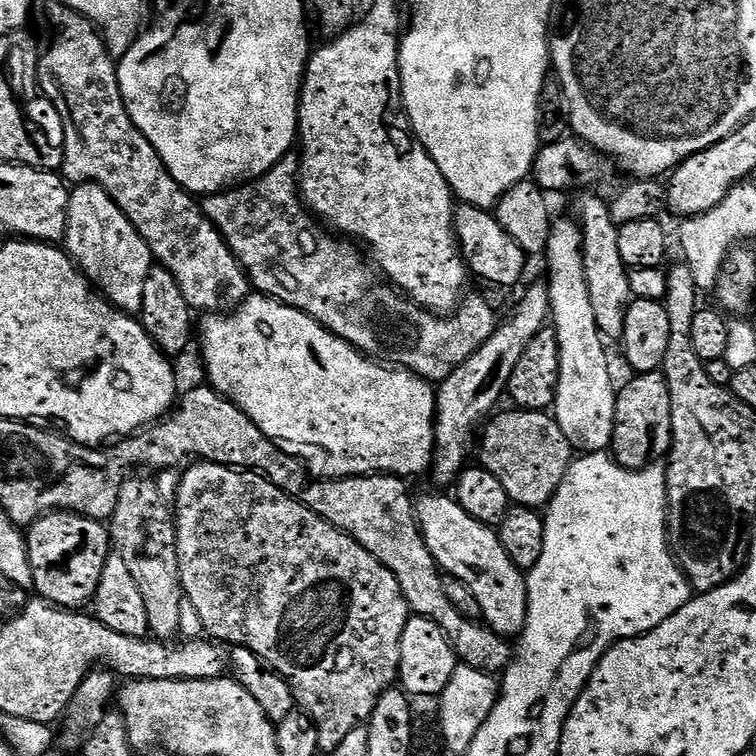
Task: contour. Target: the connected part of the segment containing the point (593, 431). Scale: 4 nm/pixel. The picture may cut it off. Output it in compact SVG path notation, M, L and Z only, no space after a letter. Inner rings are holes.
M553 219L548 238L548 280L546 287L552 303L550 313L551 327L556 329L558 350L560 351L560 373L554 415L562 434L570 441L577 453L602 452L611 445L614 428L614 410L616 409L617 385L612 385L612 372L608 369L608 352L604 349L605 337L600 334L600 327L594 318L594 306L590 306L590 290L586 286L586 270L582 258L582 234L575 219Z

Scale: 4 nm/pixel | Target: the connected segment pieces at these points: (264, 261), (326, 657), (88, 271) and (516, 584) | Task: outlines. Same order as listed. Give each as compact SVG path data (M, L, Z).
M289 154L257 180L203 197L206 218L215 224L230 250L240 259L251 287L281 304L302 310L369 358L399 366L429 382L439 382L454 374L454 370L458 370L458 366L462 366L462 362L466 362L466 358L470 358L470 354L494 334L498 323L495 310L482 297L471 294L465 295L451 314L430 312L409 300L403 292L381 279L367 259L364 261L360 257L361 249L351 239L336 234L328 236L329 229L308 211L300 195L299 174L300 161Z
M207 462L189 463L183 472L184 477L176 488L174 519L178 566L186 599L192 603L194 610L198 610L198 618L202 618L204 631L213 641L254 650L254 654L265 660L278 675L287 678L297 705L320 725L320 752L332 753L346 739L346 734L350 734L350 730L371 721L372 711L380 695L397 683L402 654L402 630L406 630L410 609L396 575L386 566L382 566L382 562L378 562L378 558L374 558L374 554L370 554L370 550L363 548L353 536L346 535L318 514L314 514L312 508L307 508L296 497L286 494L267 475L255 470L227 468L225 464Z
M77 184L71 189L64 246L77 268L95 284L113 307L129 314L140 312L146 274L150 274L154 267L152 252L102 186Z
M451 495L424 496L421 500L419 497L415 501L415 506L416 521L420 523L420 529L430 554L434 554L437 565L447 575L458 578L462 582L466 582L466 586L470 586L474 598L478 598L483 623L502 637L519 637L520 633L524 631L524 623L528 613L528 582L522 569L508 556L497 529L470 518L470 514L466 514L466 510L462 510L460 503Z

